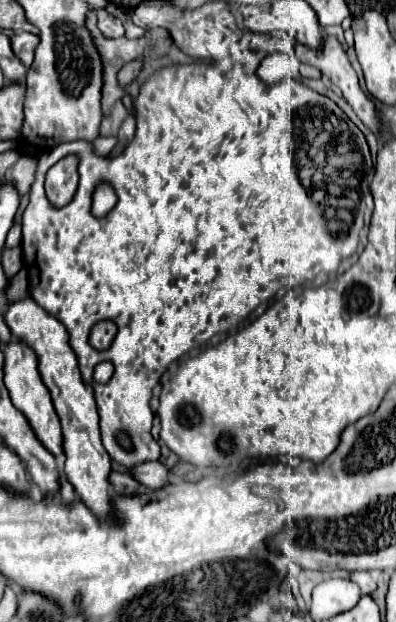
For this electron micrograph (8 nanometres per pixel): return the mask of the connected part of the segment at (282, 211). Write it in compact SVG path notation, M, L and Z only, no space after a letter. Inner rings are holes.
M234 24L234 30L238 30L238 46L234 46L232 58L205 60L203 63L192 63L190 66L170 66L170 68L158 70L142 86L140 96L136 100L136 136L134 136L132 144L120 156L116 156L114 160L98 156L98 160L106 160L106 164L102 164L102 178L110 180L116 194L118 194L118 204L114 206L114 210L108 216L94 218L90 214L90 196L86 194L86 142L68 142L68 144L60 144L60 146L38 156L36 178L34 178L32 188L30 188L30 202L28 202L24 218L22 218L22 226L24 226L22 254L24 254L24 268L28 268L28 278L30 278L30 296L48 314L52 314L54 318L58 318L66 326L66 330L70 334L70 346L78 356L82 378L84 378L84 382L88 382L94 388L98 414L100 414L102 444L104 444L106 452L118 464L122 464L124 468L132 468L134 464L144 462L144 460L158 460L160 458L160 446L156 444L156 440L150 434L152 418L154 418L154 414L150 410L150 398L152 398L152 390L160 382L160 376L166 372L166 368L172 362L176 362L180 356L188 354L192 348L202 346L212 336L216 336L220 332L228 332L230 328L236 328L252 310L256 310L260 306L262 298L272 300L278 294L280 288L302 286L308 280L314 280L320 272L324 272L324 274L336 272L340 262L344 258L350 258L360 244L360 232L364 227L364 222L362 222L362 208L364 208L364 204L362 204L362 180L364 180L366 168L372 168L372 158L370 158L370 150L368 150L368 144L364 140L364 134L350 122L350 118L330 98L326 98L326 112L322 112L322 120L318 120L318 124L322 124L322 128L318 128L318 132L314 132L314 136L292 136L292 132L306 132L306 128L302 128L302 124L310 124L310 120L306 120L306 116L310 116L310 112L314 112L314 90L310 90L308 86L300 84L292 78L282 78L282 82L276 82L276 84L262 82L258 78L256 70L258 70L260 62L268 54L272 54L272 44L276 44L276 40L270 38L268 34L252 34L252 32L244 32L236 26L237 24ZM68 154L76 154L80 158L80 168L78 168L80 184L78 184L78 190L76 190L72 202L62 206L62 208L56 208L46 198L44 176L46 176L46 168L54 166L60 158L64 158ZM298 168L306 168L304 172L312 172L312 174L316 172L318 174L316 178L314 176L310 178L310 184L306 184L310 194L318 192L316 204L306 194L304 186L300 184ZM102 320L110 320L118 328L108 350L96 350L96 348L90 346L90 330L94 328L94 324L98 324ZM104 360L110 360L116 370L114 370L114 376L110 378L108 384L98 384L98 382L94 382L92 374L94 374L94 366L104 362ZM120 432L128 434L128 438L132 442L130 450L126 450L118 442Z

